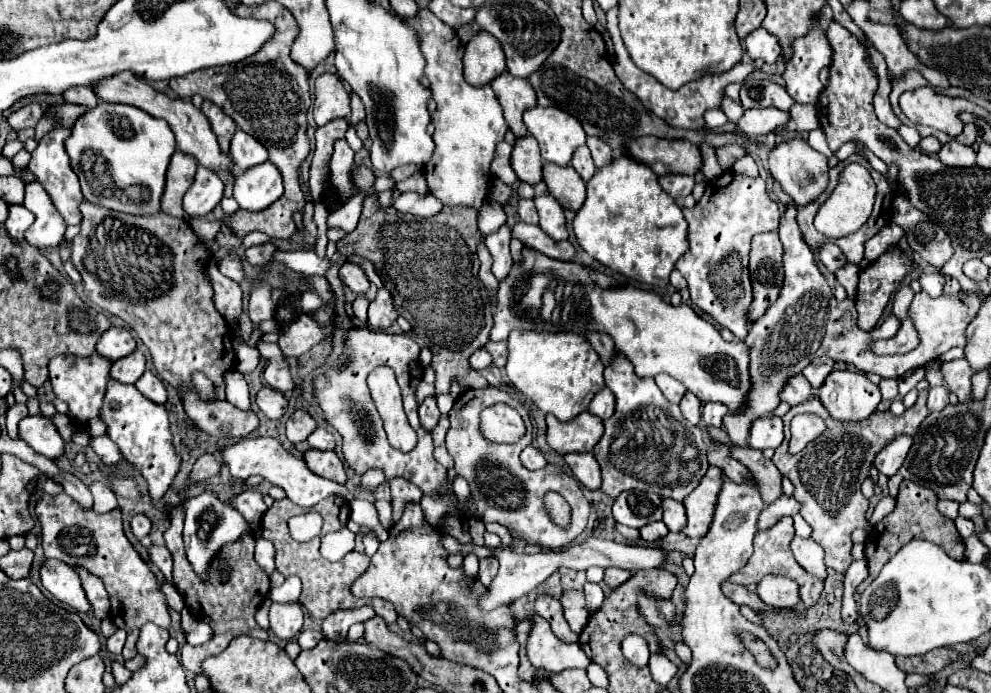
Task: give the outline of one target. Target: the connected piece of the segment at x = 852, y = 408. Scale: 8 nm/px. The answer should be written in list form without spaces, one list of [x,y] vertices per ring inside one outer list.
[[[831,371],[819,389],[819,399],[833,419],[863,421],[881,401],[881,391],[859,371]]]

